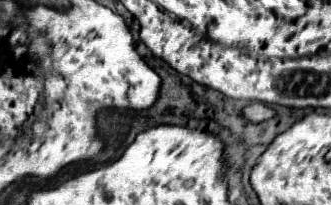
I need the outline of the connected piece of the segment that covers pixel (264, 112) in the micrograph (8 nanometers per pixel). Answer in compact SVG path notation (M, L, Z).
M251 103L251 105L247 105L243 109L243 115L245 115L245 119L249 119L253 123L261 123L261 121L267 121L267 119L275 117L277 111L267 107L267 105L263 105L263 103Z

